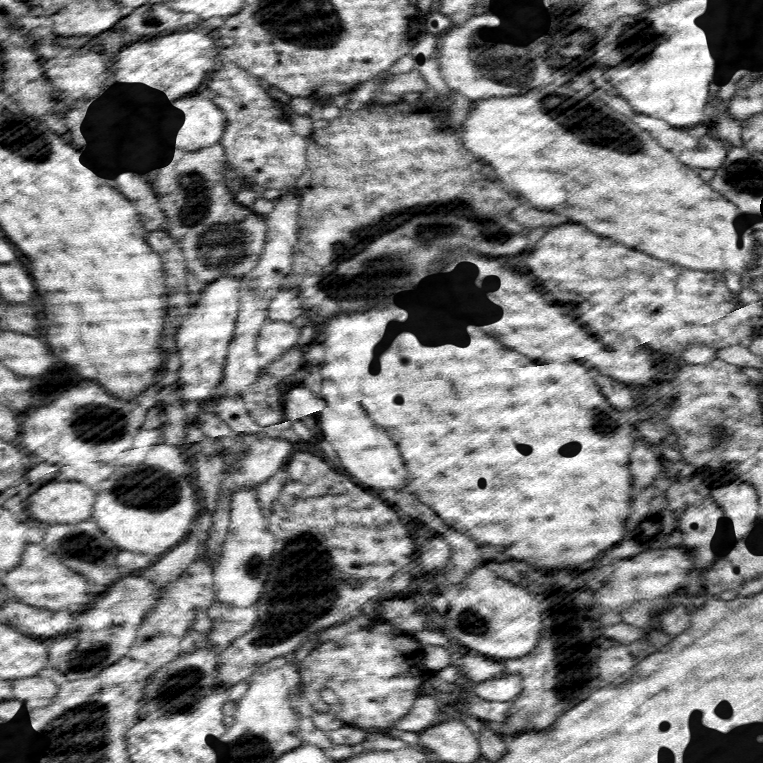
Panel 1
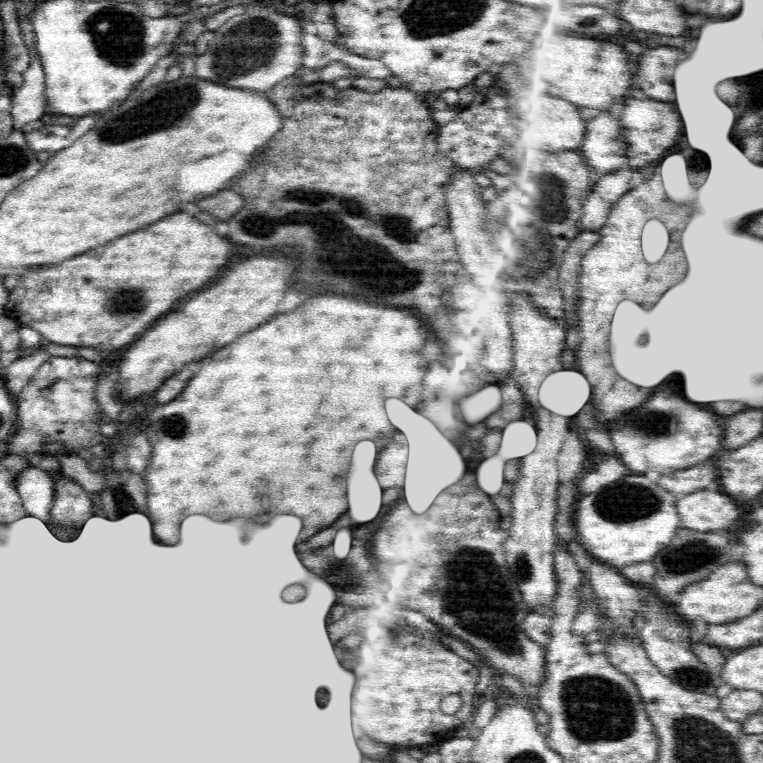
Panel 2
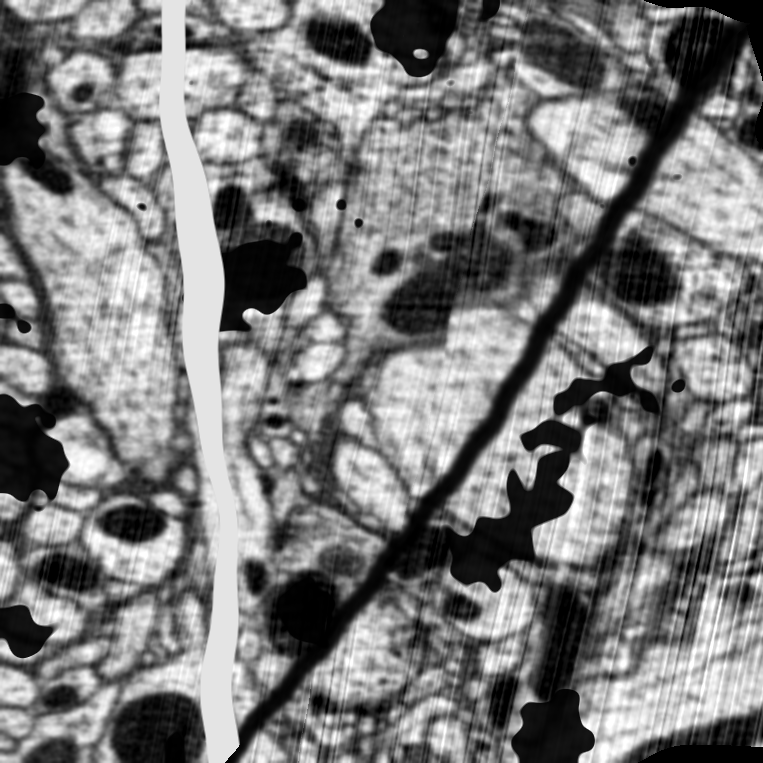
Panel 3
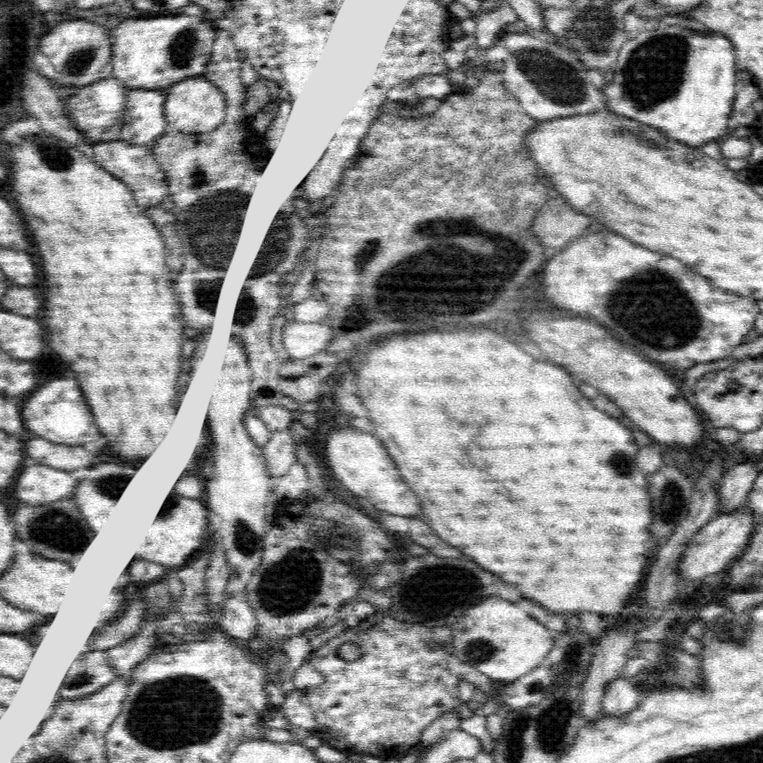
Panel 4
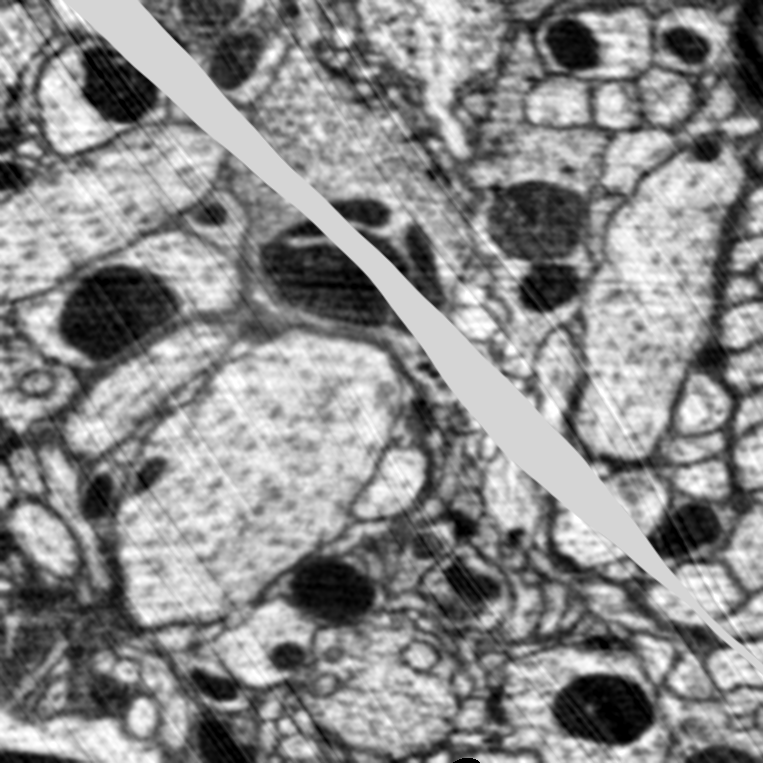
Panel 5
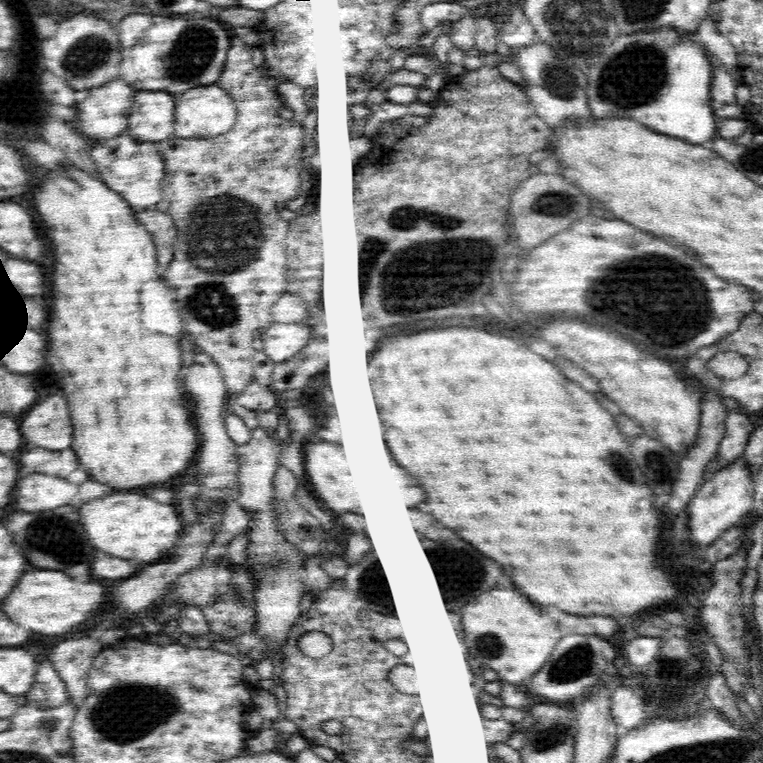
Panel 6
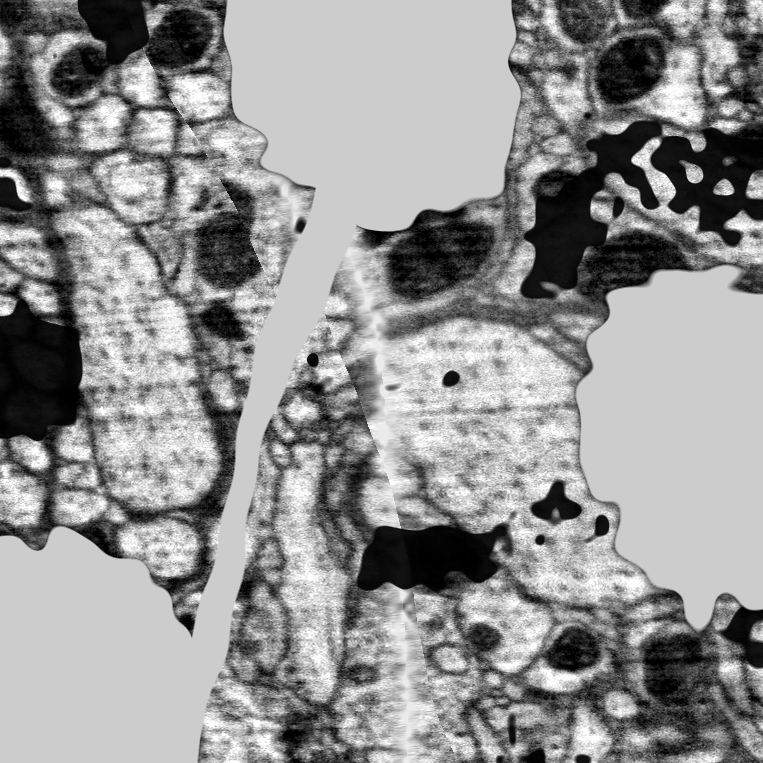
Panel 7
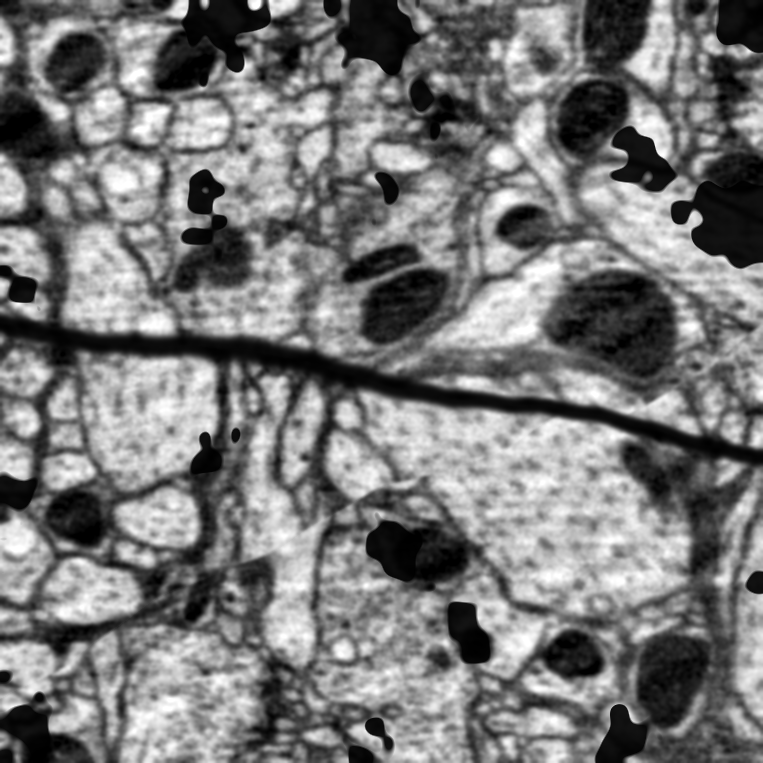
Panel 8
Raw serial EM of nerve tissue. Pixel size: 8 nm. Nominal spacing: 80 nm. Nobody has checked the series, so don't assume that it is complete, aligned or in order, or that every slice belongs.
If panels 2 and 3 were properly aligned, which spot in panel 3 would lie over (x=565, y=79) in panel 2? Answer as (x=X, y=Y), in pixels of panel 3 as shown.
(x=206, y=91)

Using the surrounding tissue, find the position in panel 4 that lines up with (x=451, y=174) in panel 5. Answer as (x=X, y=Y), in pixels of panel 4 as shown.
(x=335, y=190)

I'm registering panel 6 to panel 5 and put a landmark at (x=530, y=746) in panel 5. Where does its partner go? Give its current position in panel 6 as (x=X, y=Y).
(x=212, y=739)

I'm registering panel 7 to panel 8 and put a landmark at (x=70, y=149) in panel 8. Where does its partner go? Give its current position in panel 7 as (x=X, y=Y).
(x=75, y=151)

